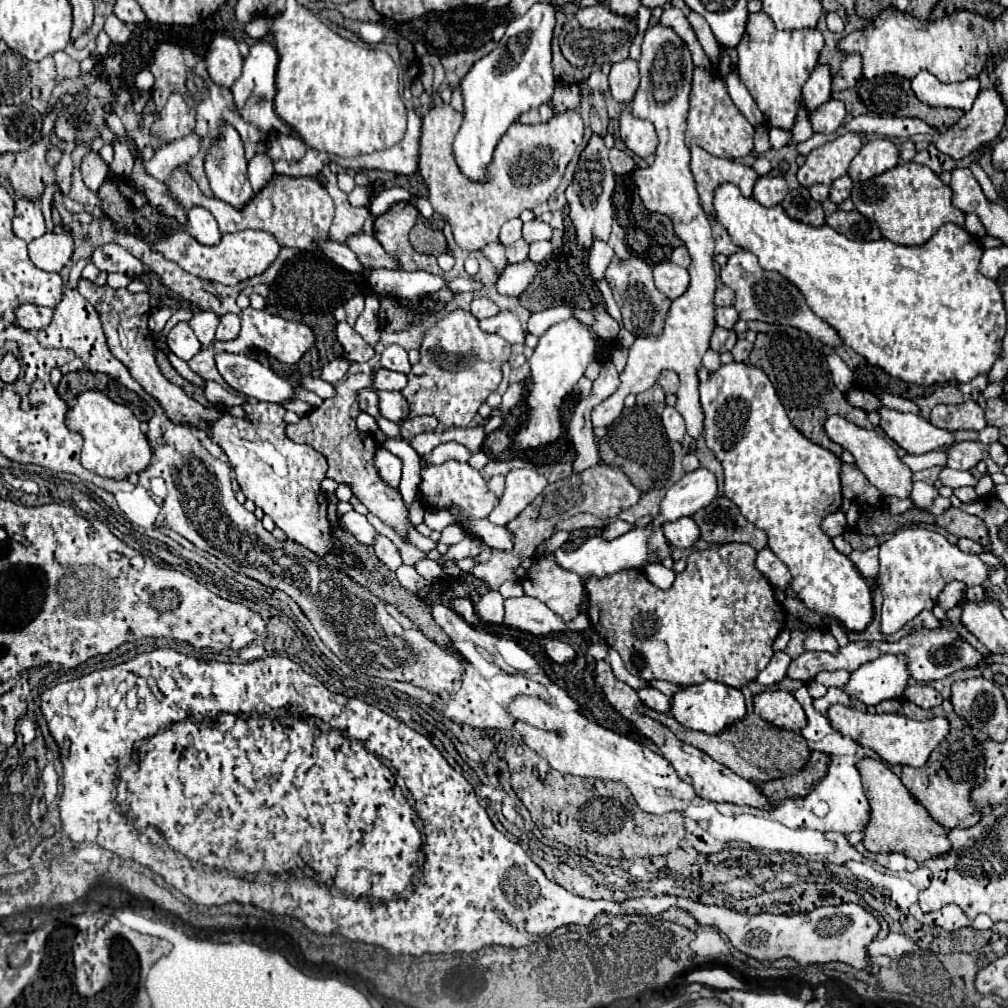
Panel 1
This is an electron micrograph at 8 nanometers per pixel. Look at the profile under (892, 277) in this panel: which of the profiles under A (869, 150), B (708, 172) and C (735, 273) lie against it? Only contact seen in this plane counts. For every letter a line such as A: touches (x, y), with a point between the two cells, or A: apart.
A: apart
B: touches (723, 184)
C: touches (796, 288)

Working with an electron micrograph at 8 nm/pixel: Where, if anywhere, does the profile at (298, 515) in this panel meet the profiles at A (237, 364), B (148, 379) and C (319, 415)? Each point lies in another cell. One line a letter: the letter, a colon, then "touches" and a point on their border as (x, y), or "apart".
A: touches (263, 401)
B: touches (214, 421)
C: touches (310, 446)

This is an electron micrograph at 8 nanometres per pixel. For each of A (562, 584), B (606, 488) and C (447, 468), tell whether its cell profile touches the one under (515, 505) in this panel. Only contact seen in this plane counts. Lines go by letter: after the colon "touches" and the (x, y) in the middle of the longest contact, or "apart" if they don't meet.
A: apart
B: touches (526, 505)
C: touches (493, 508)

